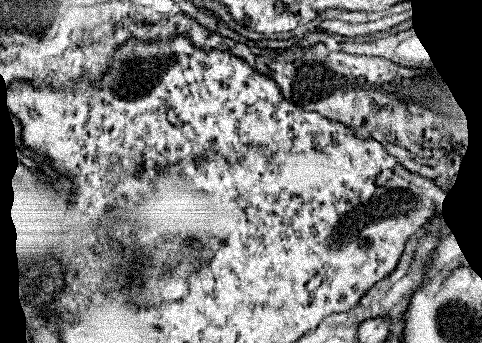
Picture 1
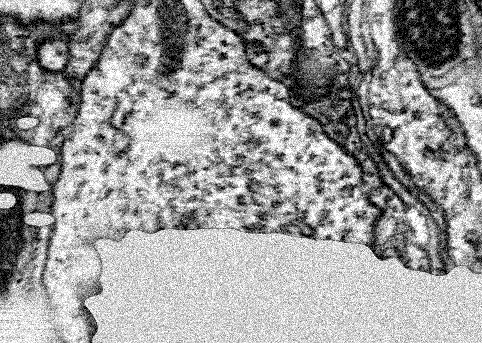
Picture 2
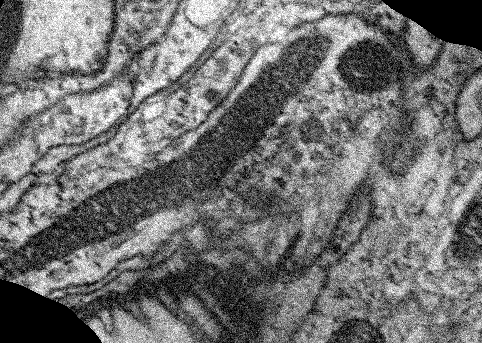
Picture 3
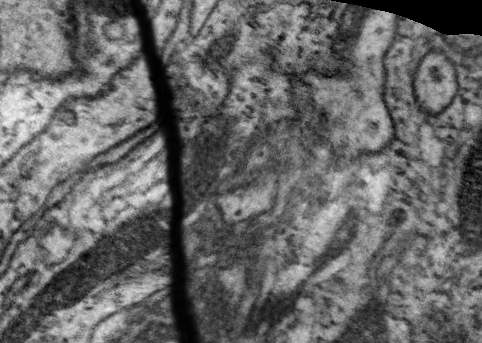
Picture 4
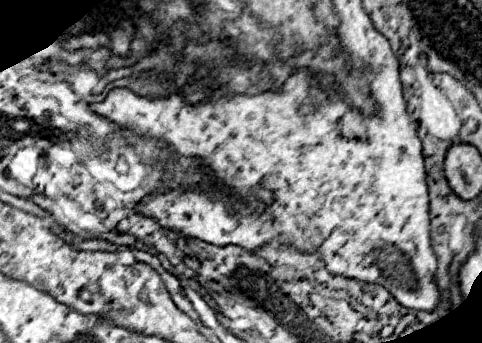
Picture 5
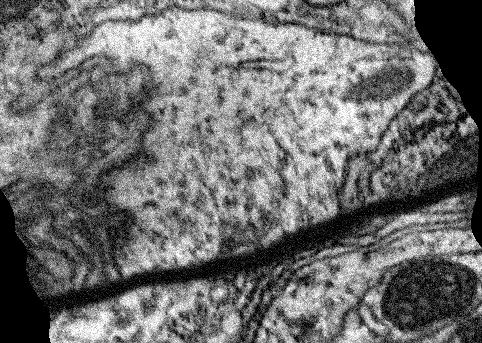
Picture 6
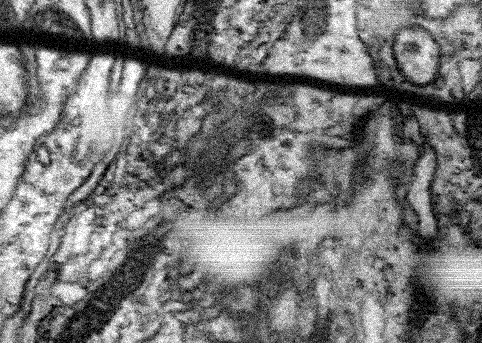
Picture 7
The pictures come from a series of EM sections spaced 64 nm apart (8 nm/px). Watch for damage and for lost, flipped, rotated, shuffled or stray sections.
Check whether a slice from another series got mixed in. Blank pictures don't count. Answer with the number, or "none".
none

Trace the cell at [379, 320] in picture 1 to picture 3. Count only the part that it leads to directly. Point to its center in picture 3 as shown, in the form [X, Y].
[474, 99]

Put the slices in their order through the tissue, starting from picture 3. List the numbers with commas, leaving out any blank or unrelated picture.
3, 4, 7, 5, 6, 2, 1

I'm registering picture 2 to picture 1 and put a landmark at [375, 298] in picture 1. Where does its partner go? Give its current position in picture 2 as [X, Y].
[86, 58]

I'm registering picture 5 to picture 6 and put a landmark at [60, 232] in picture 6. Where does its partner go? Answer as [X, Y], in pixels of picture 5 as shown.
[140, 21]

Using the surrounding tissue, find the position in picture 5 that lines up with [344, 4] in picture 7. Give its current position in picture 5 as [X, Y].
[430, 256]

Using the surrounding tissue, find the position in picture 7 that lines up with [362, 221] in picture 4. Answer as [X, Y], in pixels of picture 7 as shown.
[385, 160]

